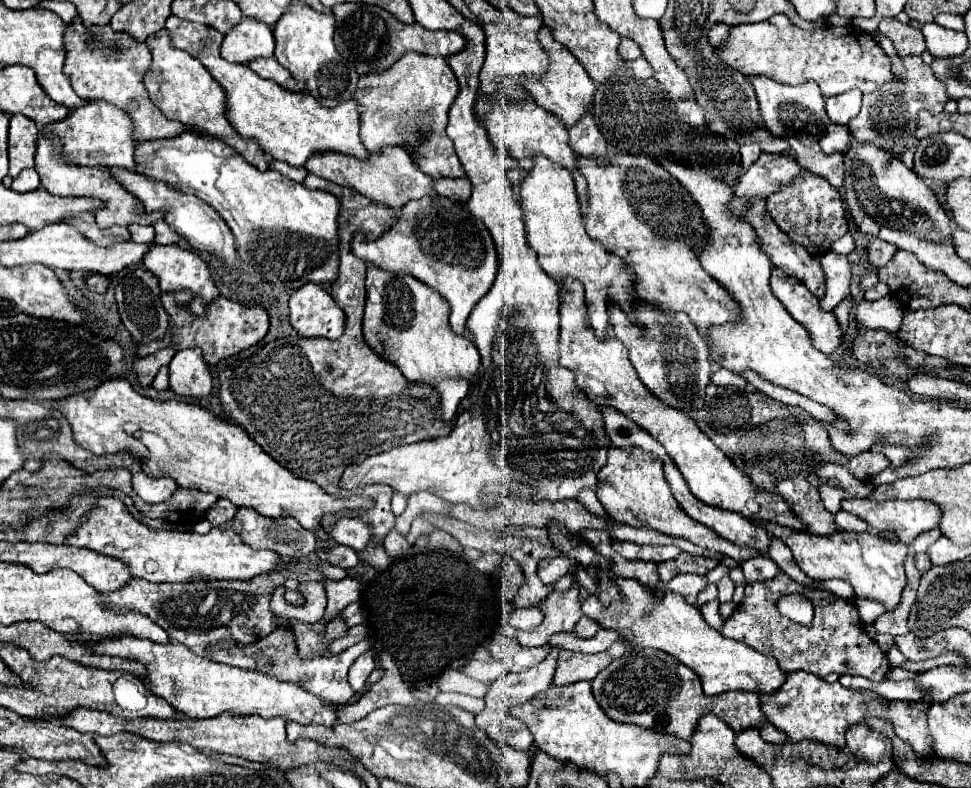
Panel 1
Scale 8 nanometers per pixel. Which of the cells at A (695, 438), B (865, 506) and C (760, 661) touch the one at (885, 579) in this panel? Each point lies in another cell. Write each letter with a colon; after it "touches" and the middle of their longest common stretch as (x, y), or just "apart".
A: touches (778, 524)
B: touches (904, 542)
C: apart

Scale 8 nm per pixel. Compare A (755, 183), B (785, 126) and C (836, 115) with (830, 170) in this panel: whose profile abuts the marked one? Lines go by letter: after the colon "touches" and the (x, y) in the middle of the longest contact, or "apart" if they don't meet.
A: touches (800, 164)
B: touches (815, 145)
C: apart

